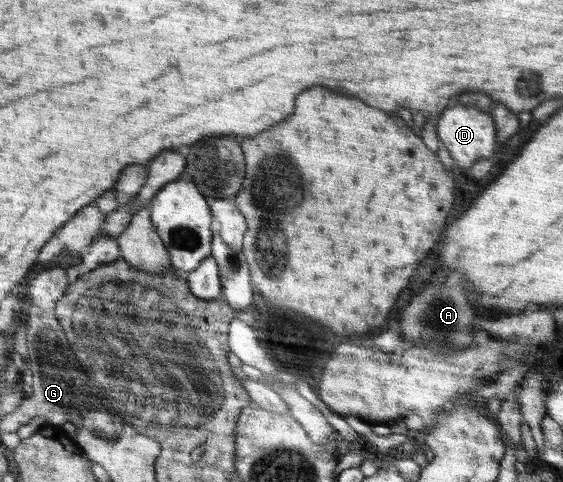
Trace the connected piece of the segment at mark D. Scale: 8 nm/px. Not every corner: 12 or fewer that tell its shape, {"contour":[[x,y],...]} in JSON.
{"contour":[[473,106],[447,108],[439,140],[470,170],[497,152],[493,118]]}

